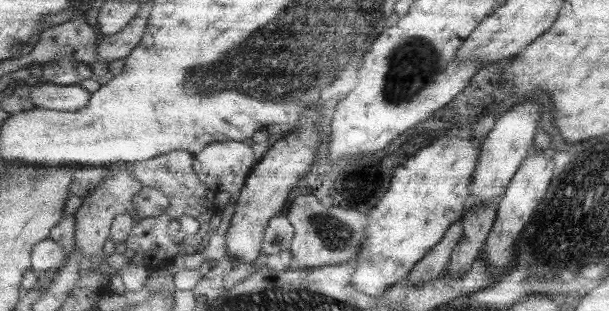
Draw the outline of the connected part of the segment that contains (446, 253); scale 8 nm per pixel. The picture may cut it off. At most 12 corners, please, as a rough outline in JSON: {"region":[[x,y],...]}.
{"region":[[454,223],[431,254],[410,271],[408,281],[422,285],[447,273],[464,236]]}

